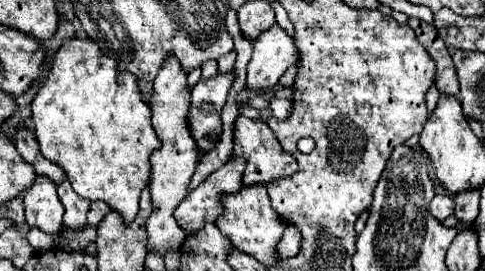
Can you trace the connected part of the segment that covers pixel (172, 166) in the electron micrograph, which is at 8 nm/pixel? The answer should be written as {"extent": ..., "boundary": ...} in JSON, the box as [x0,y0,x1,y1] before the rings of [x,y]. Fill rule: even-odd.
{"extent":[145,55,199,255],"boundary":[[[167,55],[153,81],[153,93],[149,97],[149,107],[153,111],[153,129],[163,143],[161,149],[153,151],[151,155],[149,189],[153,199],[153,213],[145,223],[147,251],[153,251],[157,255],[165,255],[171,249],[179,249],[181,243],[185,241],[185,233],[181,233],[181,227],[177,225],[177,221],[173,221],[173,209],[177,207],[177,201],[185,197],[199,157],[197,141],[193,139],[189,129],[189,105],[191,105],[191,87],[187,83],[187,71],[181,67],[175,55]]]}

